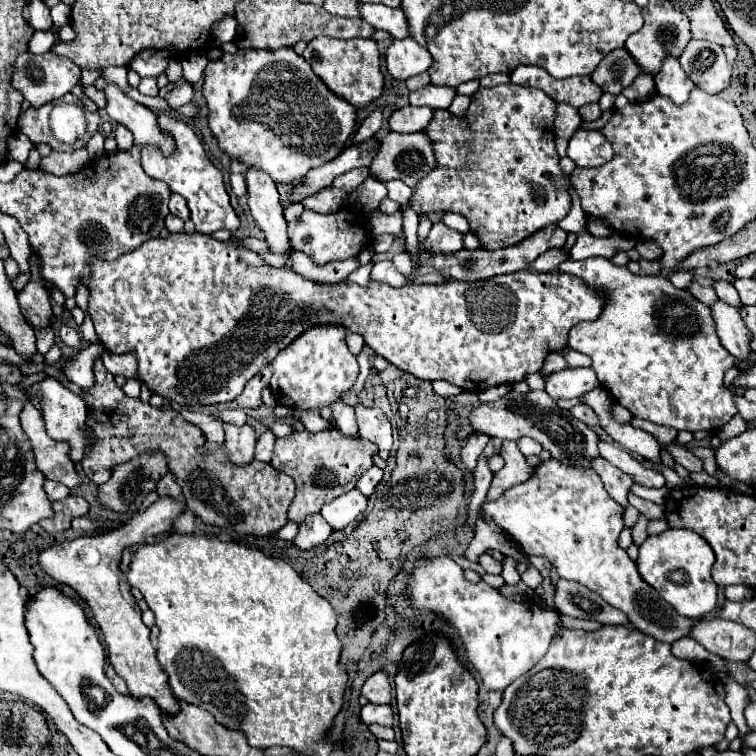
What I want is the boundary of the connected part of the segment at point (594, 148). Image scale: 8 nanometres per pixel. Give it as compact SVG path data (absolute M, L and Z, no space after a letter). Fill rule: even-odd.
M578 128L568 142L568 156L576 166L600 166L614 156L614 150L600 130Z

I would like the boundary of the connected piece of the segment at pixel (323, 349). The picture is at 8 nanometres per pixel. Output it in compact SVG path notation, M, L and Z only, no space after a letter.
M340 324L310 326L294 342L290 342L272 362L270 390L278 404L294 410L330 408L348 392L358 378L356 356L346 346L346 330Z

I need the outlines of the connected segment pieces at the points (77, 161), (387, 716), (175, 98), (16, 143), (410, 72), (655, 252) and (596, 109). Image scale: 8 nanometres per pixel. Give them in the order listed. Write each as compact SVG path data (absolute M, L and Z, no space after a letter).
M86 146L72 152L52 150L50 156L42 158L40 170L48 170L52 174L74 174L76 170L82 170L88 162L90 162L90 156L88 156Z
M366 704L362 708L362 720L366 724L380 724L380 726L392 726L392 708L386 706L378 706L378 704Z
M184 84L184 86L178 86L174 88L168 96L166 96L166 102L170 104L170 108L180 108L184 104L188 104L192 100L192 86L190 84Z
M16 132L16 134L8 136L6 146L8 146L8 154L10 154L14 160L18 160L18 162L24 164L26 158L28 158L28 152L30 152L30 148L32 148L32 142L28 142L28 138L24 138L24 134Z
M412 38L394 40L386 52L386 68L390 76L398 82L422 74L430 66L432 66L430 52L424 46L416 44Z
M638 242L636 244L636 250L640 252L640 256L644 258L644 260L658 260L660 256L662 256L662 250L660 250L660 246L656 246L656 242Z
M592 102L592 104L586 104L586 106L582 106L578 112L580 112L580 116L582 116L586 122L598 120L598 118L602 116L602 110L600 110L600 104L598 104L598 102Z

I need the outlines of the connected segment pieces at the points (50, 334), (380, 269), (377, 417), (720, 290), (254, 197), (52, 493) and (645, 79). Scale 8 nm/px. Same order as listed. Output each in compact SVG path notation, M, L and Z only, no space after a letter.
M52 326L44 329L34 329L38 352L45 355L55 343L55 331Z
M384 260L384 262L380 262L380 266L372 268L372 280L384 282L384 284L390 284L390 286L396 286L396 288L408 284L406 276L400 274L390 260Z
M356 404L356 420L364 440L370 440L380 450L390 450L392 426L380 408L364 408L362 404Z
M718 280L718 282L716 282L716 294L720 294L720 300L722 300L722 302L726 302L726 304L738 308L738 310L744 308L744 304L740 302L740 296L738 296L738 292L736 292L736 288L734 288L732 284Z
M256 170L246 172L248 182L248 206L254 222L264 232L264 240L272 254L282 254L290 258L290 240L286 234L284 208L280 206L280 196L276 182L268 174L256 174Z
M46 480L44 482L44 490L48 494L48 498L54 502L54 500L64 500L68 494L70 494L70 488L60 484L60 482L54 482L54 480Z
M640 74L640 78L636 78L636 82L630 88L634 88L638 92L638 102L646 102L656 92L654 76L652 74Z

